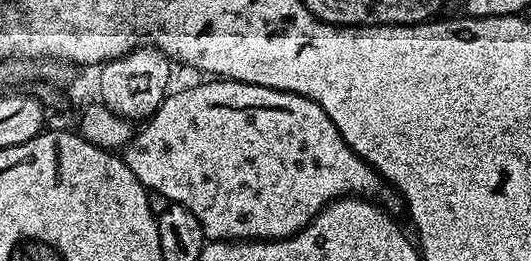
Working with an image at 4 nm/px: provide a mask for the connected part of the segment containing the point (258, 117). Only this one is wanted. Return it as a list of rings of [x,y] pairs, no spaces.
[[[215,78],[213,81],[202,81],[195,87],[186,87],[183,91],[175,90],[167,94],[165,101],[155,109],[154,114],[145,120],[142,132],[133,136],[124,148],[124,158],[128,169],[142,182],[147,192],[164,193],[171,203],[184,205],[200,221],[202,231],[210,241],[265,241],[268,239],[287,239],[297,231],[303,231],[318,214],[330,203],[347,197],[374,197],[381,187],[383,180],[374,168],[366,164],[353,149],[340,137],[340,129],[316,105],[316,101],[306,99],[303,95],[293,95],[287,91],[277,91],[271,87],[261,87],[255,83],[238,83],[234,79]]]

